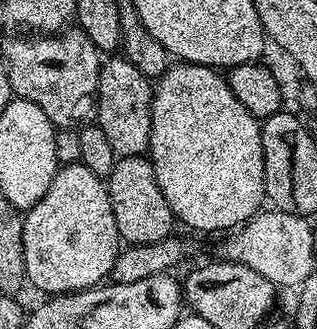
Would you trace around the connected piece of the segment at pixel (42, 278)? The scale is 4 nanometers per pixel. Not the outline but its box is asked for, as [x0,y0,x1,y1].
[23,161,121,295]

